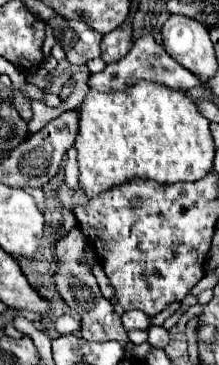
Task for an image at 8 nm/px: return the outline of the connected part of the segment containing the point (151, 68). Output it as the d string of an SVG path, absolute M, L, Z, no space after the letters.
M141 35L121 61L107 65L105 71L101 71L101 73L91 75L89 85L93 89L99 89L99 91L109 91L109 89L125 89L139 79L149 79L149 81L155 81L155 83L163 83L163 85L173 87L173 89L191 89L191 87L201 85L199 77L195 73L187 71L185 67L177 65L177 61L153 39L153 35Z

